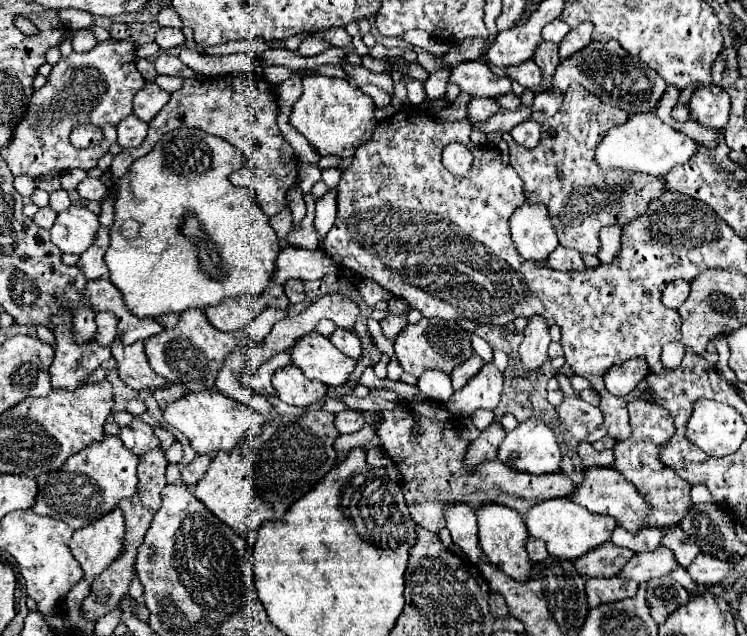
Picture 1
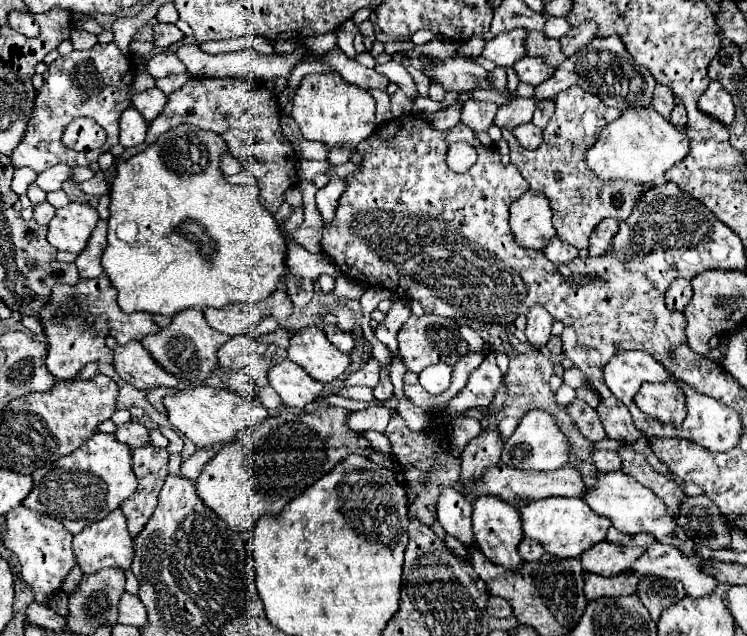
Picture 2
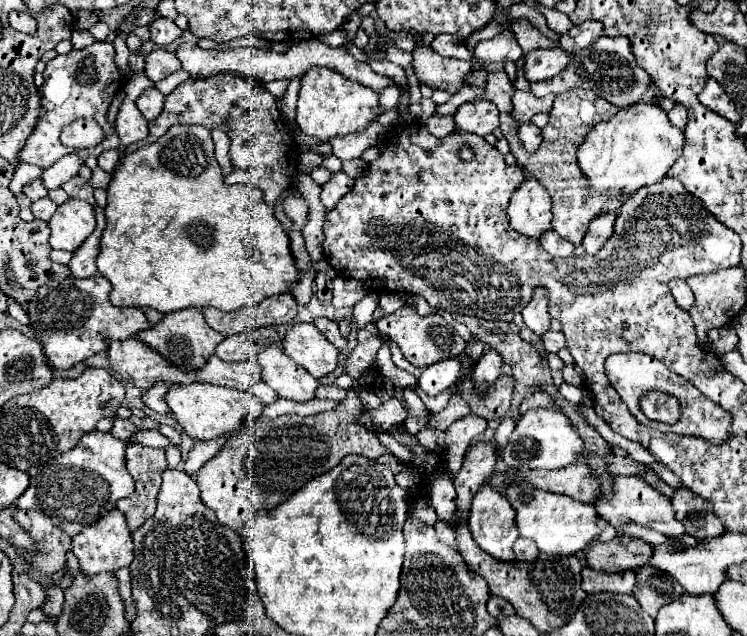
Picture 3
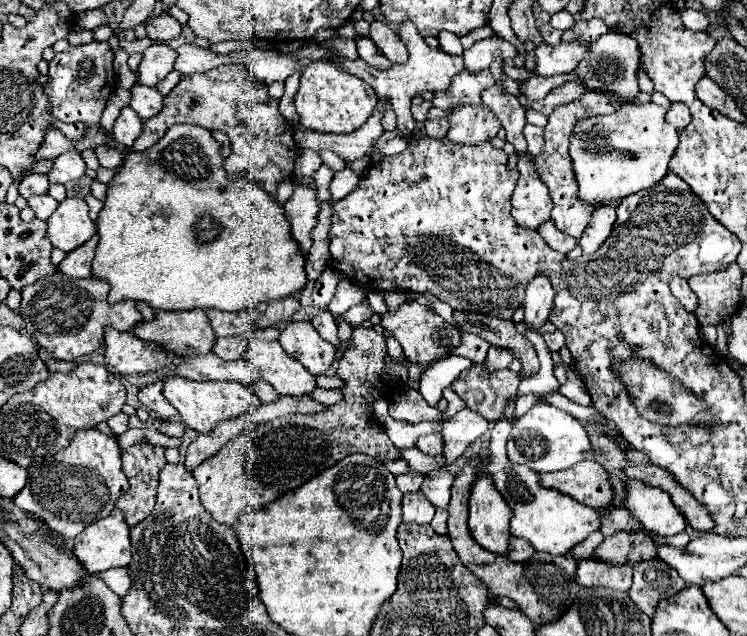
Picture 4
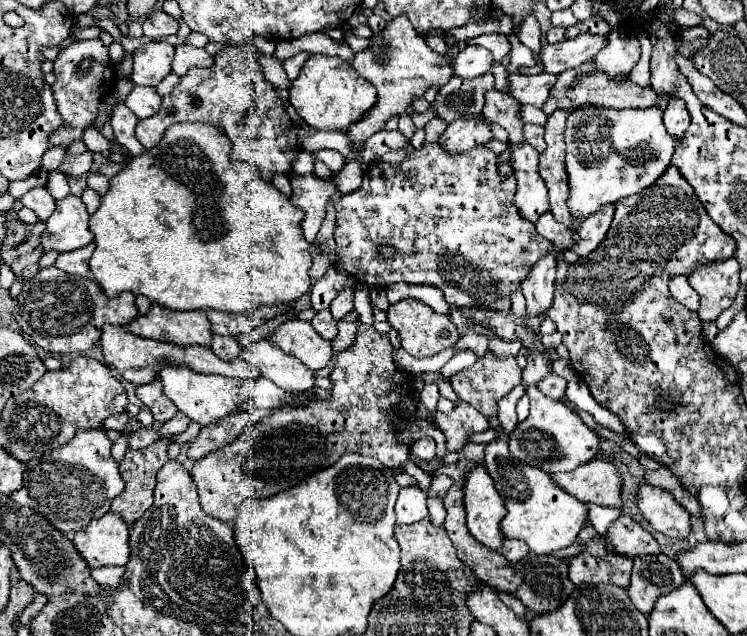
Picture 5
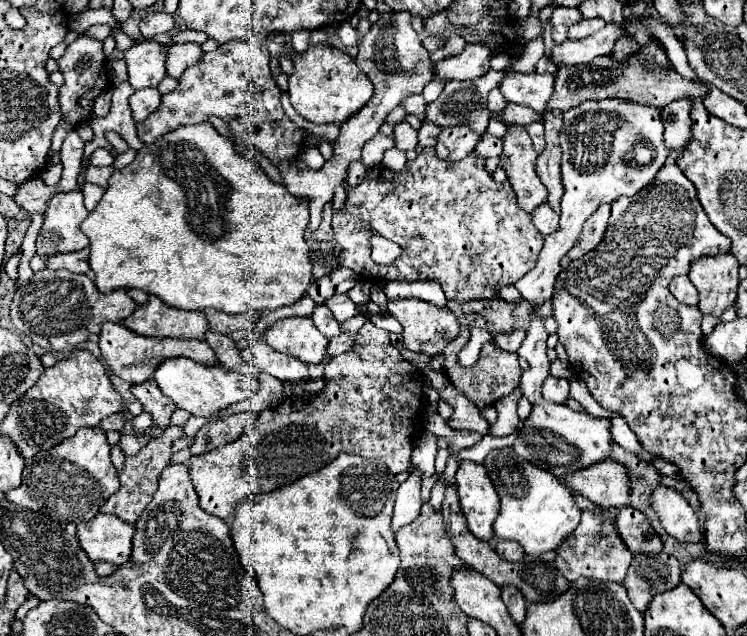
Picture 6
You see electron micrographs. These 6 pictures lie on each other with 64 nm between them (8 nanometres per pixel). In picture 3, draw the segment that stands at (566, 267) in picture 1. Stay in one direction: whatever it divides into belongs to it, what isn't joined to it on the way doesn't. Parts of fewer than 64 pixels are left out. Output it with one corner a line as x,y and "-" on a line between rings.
554,230
546,232
542,238
540,238
540,244
542,248
550,254
550,256
558,256
558,258
570,258
574,256
574,244
564,240
560,234
556,234

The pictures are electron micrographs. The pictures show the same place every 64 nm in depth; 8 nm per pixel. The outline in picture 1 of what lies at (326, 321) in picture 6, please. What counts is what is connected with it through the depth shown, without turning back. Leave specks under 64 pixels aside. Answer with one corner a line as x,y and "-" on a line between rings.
336,328
334,334
330,336
330,342
332,342
340,352
344,352
346,356
350,356
350,358
354,358
354,360
362,358
362,344
360,344
360,340
358,340
358,336
356,336
354,332
344,330
344,328

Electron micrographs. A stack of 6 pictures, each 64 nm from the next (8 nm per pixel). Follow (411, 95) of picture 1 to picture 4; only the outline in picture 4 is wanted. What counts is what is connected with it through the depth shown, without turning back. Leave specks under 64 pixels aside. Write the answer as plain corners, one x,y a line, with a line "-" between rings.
358,38
358,40
356,40
356,44
358,44
360,58
362,58
366,64
370,64
370,66
374,66
374,68
380,68
380,70
390,68
388,58
386,58
384,54
380,54
380,52
378,52
376,44
374,44
370,38

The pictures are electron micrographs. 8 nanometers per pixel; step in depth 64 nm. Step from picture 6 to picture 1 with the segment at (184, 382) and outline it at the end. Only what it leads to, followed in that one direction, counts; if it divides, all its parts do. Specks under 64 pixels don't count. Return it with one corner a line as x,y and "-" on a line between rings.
210,390
190,392
184,398
168,404
168,408
164,410
164,420
188,438
188,442
196,454
230,452
244,438
258,436
266,422
264,416
252,412
244,404
238,404
232,398
222,396
220,392
210,392

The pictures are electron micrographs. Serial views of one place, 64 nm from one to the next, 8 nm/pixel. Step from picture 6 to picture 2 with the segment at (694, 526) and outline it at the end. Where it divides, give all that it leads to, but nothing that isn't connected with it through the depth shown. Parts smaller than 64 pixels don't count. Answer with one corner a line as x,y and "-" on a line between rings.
598,472
598,482
592,488
586,488
582,500
600,516
608,516
612,524
626,534
638,534
638,532
652,532
658,542
676,546
684,552
692,552
692,540
686,536
686,532
676,524
672,516
668,516
664,504
654,496
648,488
632,480
632,476
626,476
624,472

